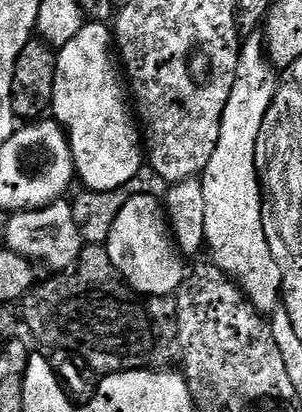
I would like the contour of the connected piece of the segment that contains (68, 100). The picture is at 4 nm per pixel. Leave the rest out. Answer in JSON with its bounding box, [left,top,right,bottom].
[50,21,142,190]

